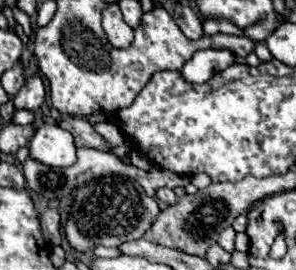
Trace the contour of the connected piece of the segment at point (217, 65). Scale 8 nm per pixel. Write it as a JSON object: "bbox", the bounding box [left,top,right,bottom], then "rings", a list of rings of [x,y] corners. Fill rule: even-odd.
{"bbox":[181,50,235,84],"rings":[[[199,50],[189,62],[185,62],[181,74],[185,82],[201,84],[207,82],[213,74],[225,70],[229,64],[233,64],[233,60],[235,56],[227,50]]]}

